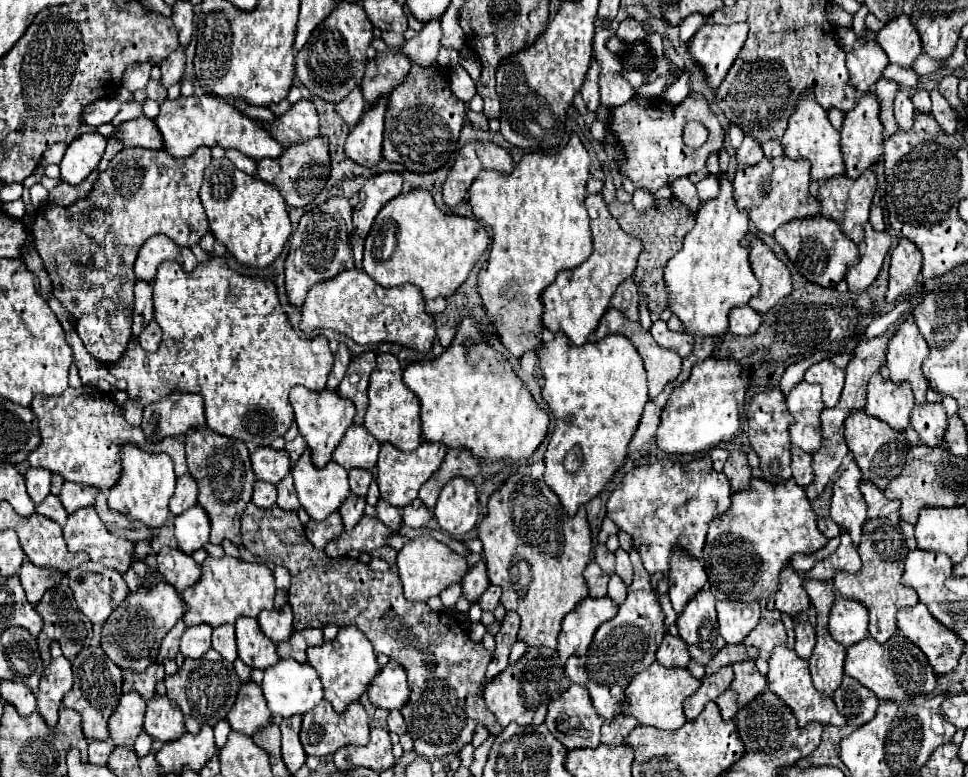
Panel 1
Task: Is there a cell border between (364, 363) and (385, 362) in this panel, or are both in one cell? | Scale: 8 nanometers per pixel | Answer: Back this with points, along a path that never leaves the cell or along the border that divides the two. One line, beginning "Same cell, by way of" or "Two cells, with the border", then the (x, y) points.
Two cells, with the border (363, 424), (364, 417), (369, 405), (367, 390), (369, 387), (370, 375), (372, 374), (374, 367), (376, 366), (376, 354)

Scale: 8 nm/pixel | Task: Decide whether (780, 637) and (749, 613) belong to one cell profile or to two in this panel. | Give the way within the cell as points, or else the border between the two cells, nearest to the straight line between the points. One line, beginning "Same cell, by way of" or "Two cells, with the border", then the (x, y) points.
Two cells, with the border (744, 642), (746, 635), (758, 625), (761, 617), (762, 603)

